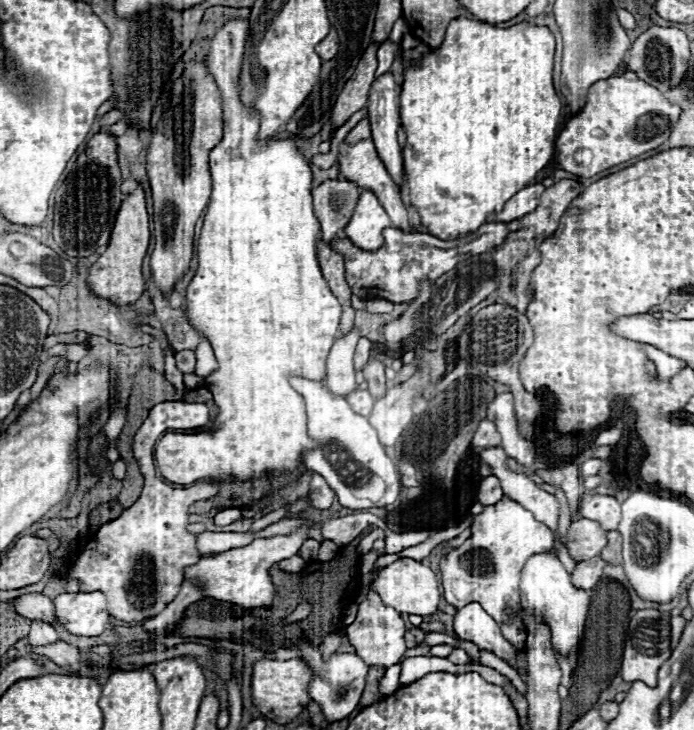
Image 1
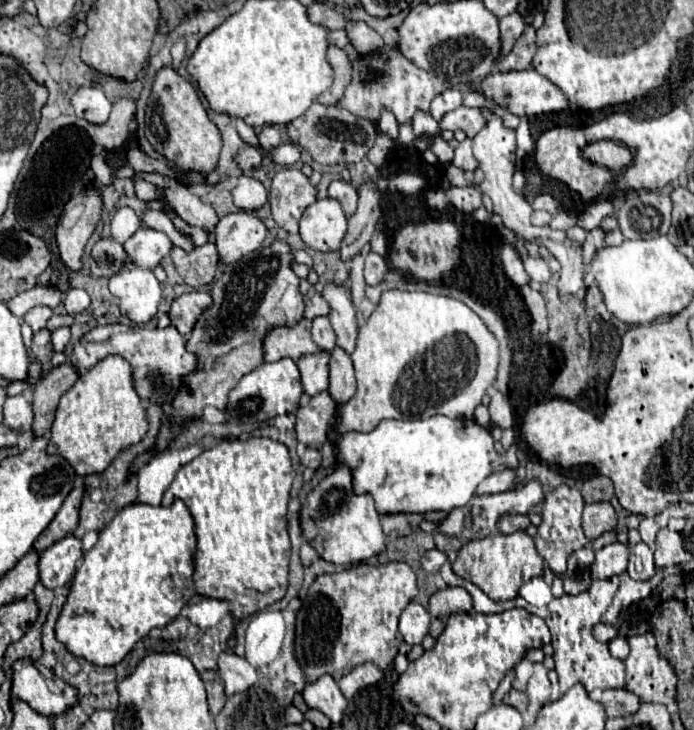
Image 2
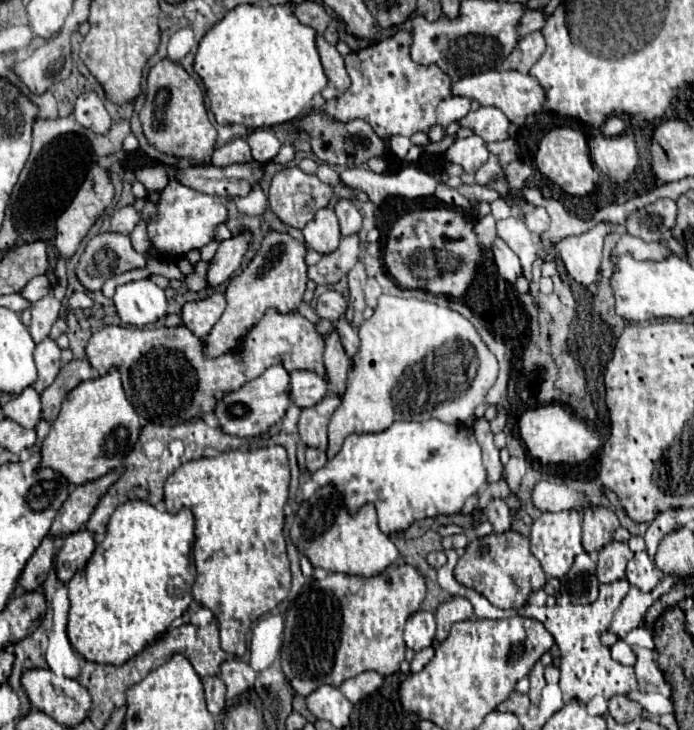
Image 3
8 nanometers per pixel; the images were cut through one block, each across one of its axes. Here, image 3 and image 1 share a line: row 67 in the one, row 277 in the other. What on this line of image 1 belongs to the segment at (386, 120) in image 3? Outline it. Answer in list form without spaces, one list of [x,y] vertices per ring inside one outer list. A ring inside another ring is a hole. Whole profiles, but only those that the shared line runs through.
[[[488,222],[480,226],[480,230],[474,236],[464,236],[458,240],[440,240],[432,234],[422,234],[422,232],[402,232],[396,228],[386,228],[384,230],[384,246],[376,252],[364,252],[356,248],[348,238],[340,240],[334,244],[334,250],[344,254],[346,260],[346,280],[352,288],[352,292],[360,298],[368,300],[388,300],[388,302],[410,302],[418,294],[418,284],[428,278],[436,280],[444,272],[452,270],[458,262],[484,254],[500,246],[504,238],[508,236],[508,228],[504,222]]]

